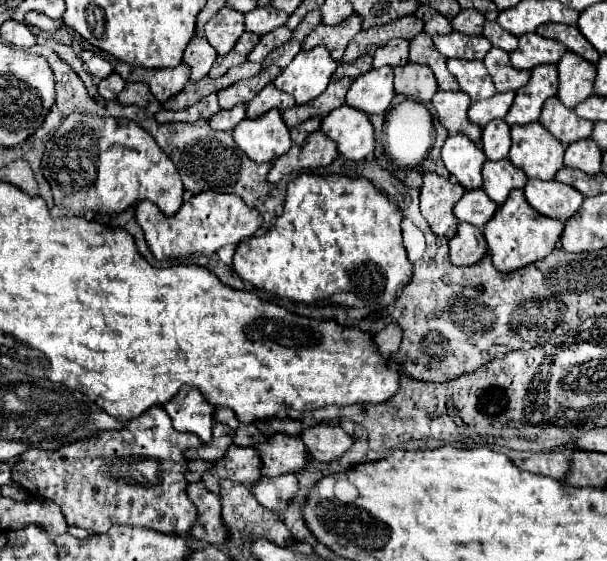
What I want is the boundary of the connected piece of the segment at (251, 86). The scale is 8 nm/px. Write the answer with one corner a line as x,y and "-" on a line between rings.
269,66
265,70
261,70
255,78
247,78
243,82
237,82
235,86
229,86
227,90
221,90
217,96
219,96
219,106
221,110
229,110
233,108
235,104
243,102
251,102
269,82
273,82
277,76
281,74
281,68
279,66

